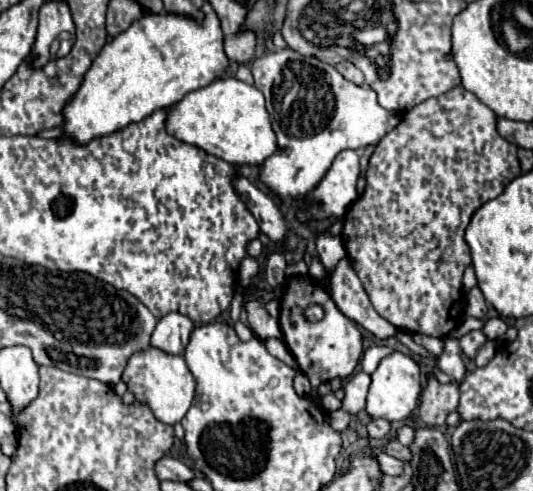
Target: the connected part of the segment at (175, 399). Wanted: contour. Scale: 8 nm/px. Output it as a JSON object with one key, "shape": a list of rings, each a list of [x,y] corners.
{"shape":[[[148,346],[146,350],[136,352],[128,358],[122,380],[126,382],[128,390],[134,394],[136,404],[146,404],[154,412],[154,416],[164,424],[180,422],[184,418],[184,414],[188,412],[188,406],[194,400],[196,382],[188,370],[184,358],[178,354],[168,354],[154,346]]]}

